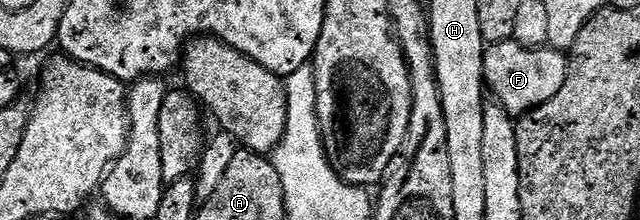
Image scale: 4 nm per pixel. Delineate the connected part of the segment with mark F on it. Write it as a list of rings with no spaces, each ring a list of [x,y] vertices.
[[[513,40],[492,42],[486,47],[484,56],[484,76],[489,93],[496,97],[497,105],[503,106],[511,116],[527,114],[540,104],[552,100],[570,71],[567,55],[560,50],[521,46]]]

